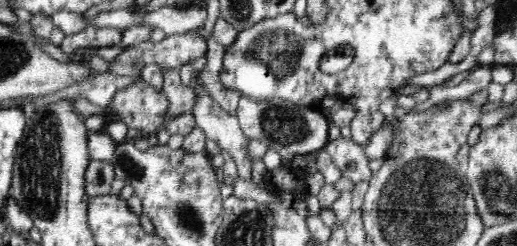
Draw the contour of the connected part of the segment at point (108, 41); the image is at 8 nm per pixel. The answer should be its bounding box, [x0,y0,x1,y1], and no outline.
[58,26,125,54]

